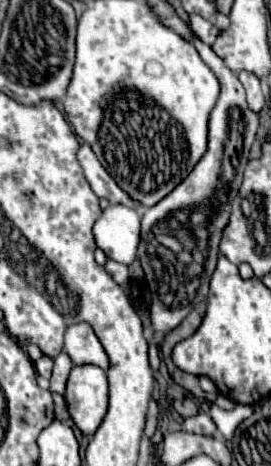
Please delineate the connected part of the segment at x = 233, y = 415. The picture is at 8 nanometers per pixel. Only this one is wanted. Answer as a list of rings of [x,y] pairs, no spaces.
[[[212,404],[210,416],[212,416],[214,424],[218,426],[220,434],[222,434],[226,440],[230,440],[232,434],[234,434],[234,430],[236,430],[236,426],[238,426],[242,420],[246,420],[252,412],[254,412],[254,408],[252,408],[252,406],[244,406],[244,404],[236,404],[232,410],[222,410],[222,408],[218,408],[216,404]]]

